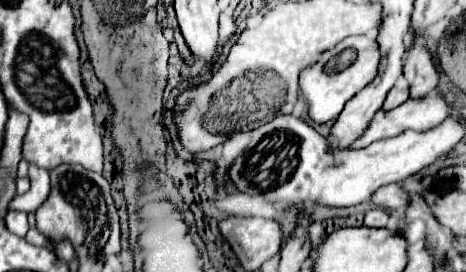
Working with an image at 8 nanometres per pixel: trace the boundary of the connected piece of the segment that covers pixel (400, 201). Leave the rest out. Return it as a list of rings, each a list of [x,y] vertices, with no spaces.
[[[389,184],[389,186],[379,188],[379,190],[373,194],[371,202],[373,202],[375,206],[385,208],[385,210],[393,210],[393,208],[403,208],[403,210],[405,210],[405,208],[411,204],[411,196],[403,190],[401,184]]]

